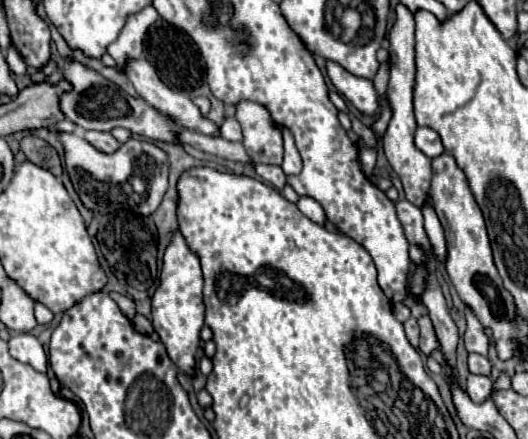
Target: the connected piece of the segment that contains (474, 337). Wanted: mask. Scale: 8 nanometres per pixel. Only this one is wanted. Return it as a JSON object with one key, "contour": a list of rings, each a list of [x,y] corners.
{"contour":[[[467,309],[465,313],[467,317],[467,331],[463,335],[465,347],[469,353],[479,353],[479,355],[487,355],[489,349],[489,337],[483,331],[483,325],[477,321],[477,317]]]}

